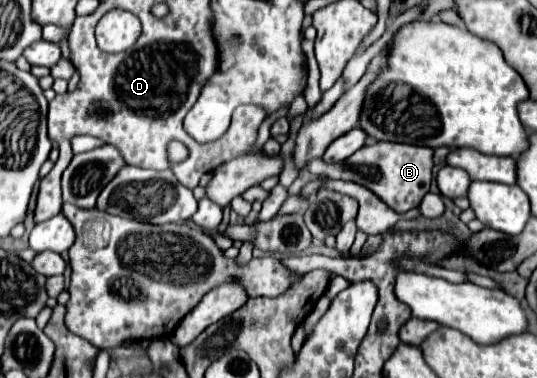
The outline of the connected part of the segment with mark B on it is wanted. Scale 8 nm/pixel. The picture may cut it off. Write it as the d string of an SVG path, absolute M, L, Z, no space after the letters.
M376 142L370 146L360 148L344 162L326 164L322 158L316 158L308 164L308 170L312 174L326 174L328 178L340 178L350 180L366 186L376 196L380 196L392 210L396 212L408 212L412 208L418 208L426 192L430 190L432 182L432 156L434 150L426 146L412 146L412 144L398 144L398 142Z

